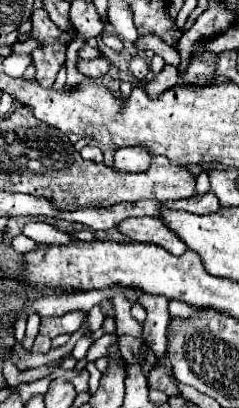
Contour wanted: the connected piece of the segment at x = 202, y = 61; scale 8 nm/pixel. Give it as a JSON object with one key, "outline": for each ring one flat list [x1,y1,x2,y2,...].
{"outline":[[194,51,190,65,184,75,180,75,180,83,208,83,214,79,214,69,216,69,218,55,208,53,208,51]]}

